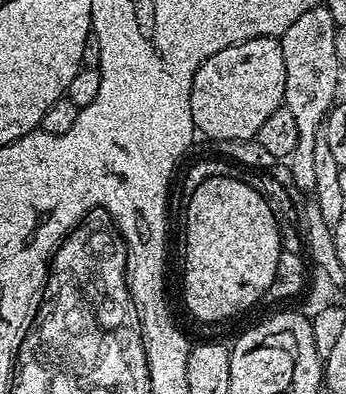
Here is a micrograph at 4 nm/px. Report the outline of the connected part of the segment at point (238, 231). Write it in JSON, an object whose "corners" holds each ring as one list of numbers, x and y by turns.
{"corners":[[237,175,208,178,204,182,200,182,200,186,188,196,190,199,188,206,190,219,186,222,186,269,182,272,182,300,186,303,187,310,196,319,203,320,206,324,218,324,221,320,230,320,233,316,248,311,253,304,263,303,267,290,270,289,276,278,276,266,280,262,280,254,282,253,282,239,278,233,276,218,272,214,272,210,268,210,268,202,264,202,262,195,256,190,252,190,252,186,245,179,238,179]]}

